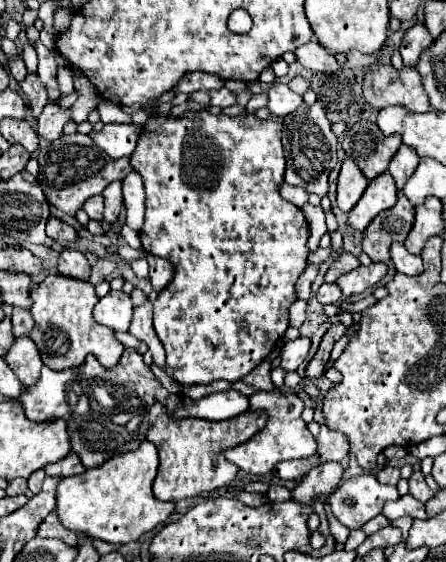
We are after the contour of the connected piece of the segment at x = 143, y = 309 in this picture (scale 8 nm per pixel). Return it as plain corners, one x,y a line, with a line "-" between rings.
149,300
135,308
129,334
135,336
137,340
143,340
153,354
153,362
157,366
165,368
165,350
163,350
163,344
159,342
159,338
155,334
155,328
153,328
153,304

